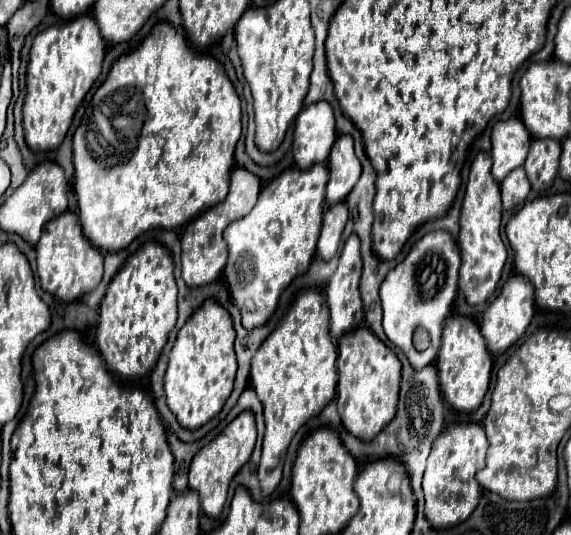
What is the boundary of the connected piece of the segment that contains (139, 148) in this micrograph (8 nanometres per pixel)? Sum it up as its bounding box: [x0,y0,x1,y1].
[73,23,241,251]

